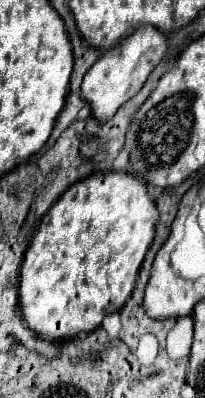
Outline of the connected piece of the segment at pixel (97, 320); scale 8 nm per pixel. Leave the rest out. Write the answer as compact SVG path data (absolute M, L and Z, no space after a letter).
M127 171L91 175L71 185L71 189L67 189L67 193L63 193L63 197L59 197L59 201L43 217L39 231L23 257L19 309L27 327L49 341L71 339L79 333L97 329L109 313L119 311L129 299L139 267L153 241L157 221L159 211L147 191L147 185Z

